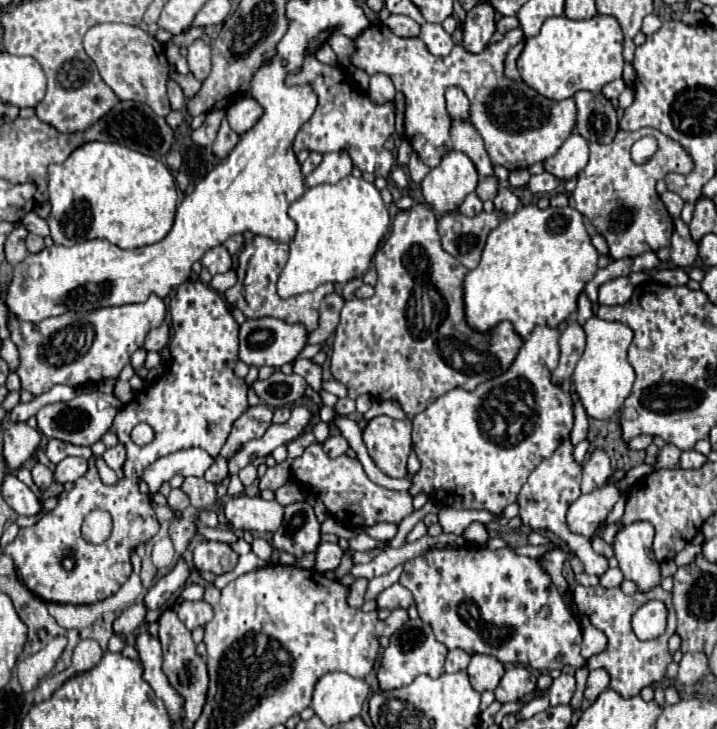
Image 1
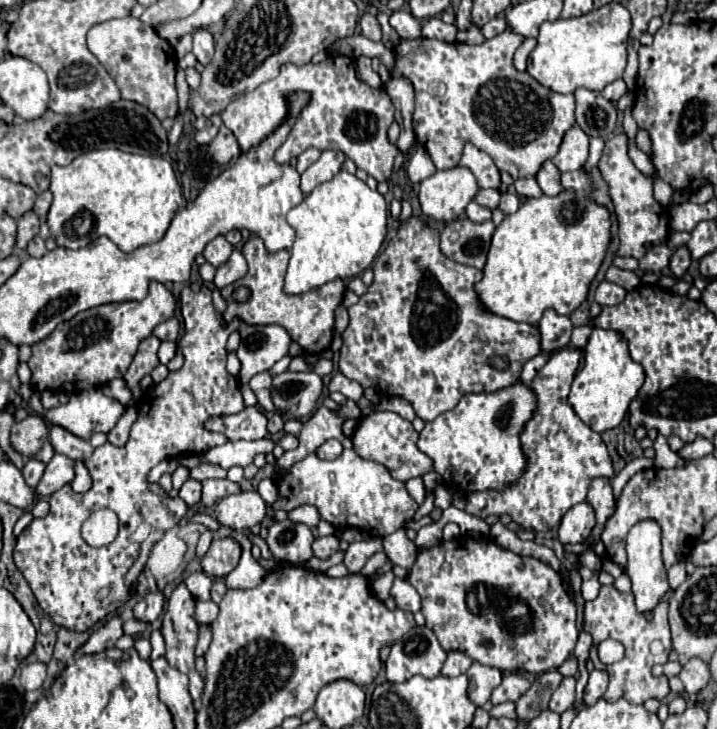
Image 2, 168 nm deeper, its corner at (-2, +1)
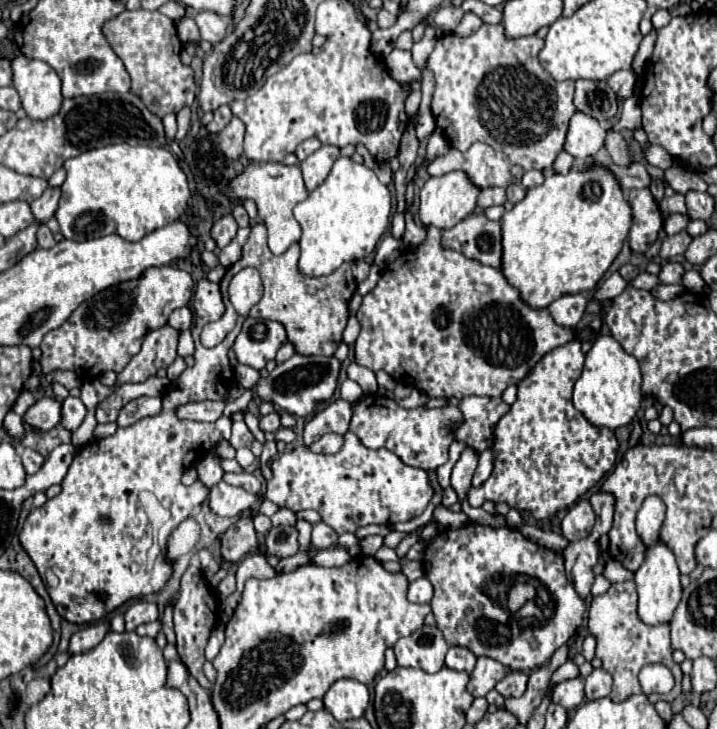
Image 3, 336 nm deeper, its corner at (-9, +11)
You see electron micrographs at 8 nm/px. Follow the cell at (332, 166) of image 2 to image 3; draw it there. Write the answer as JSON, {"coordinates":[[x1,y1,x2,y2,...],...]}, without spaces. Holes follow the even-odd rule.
{"coordinates":[[321,146,317,152,313,152,307,160,303,160,299,164,301,170,303,170,305,186,307,186,309,192,325,180,325,176,331,172,331,166,337,158,339,158,337,146]]}

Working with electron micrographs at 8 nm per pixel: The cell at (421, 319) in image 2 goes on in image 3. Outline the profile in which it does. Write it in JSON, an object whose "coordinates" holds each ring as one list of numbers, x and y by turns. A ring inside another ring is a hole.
{"coordinates":[[425,226,425,230,427,230,425,242,419,244,415,250,403,251,396,260,387,264,381,274,381,278,379,278,379,282,377,282,377,286,367,296,363,296,361,308,357,312,357,320,361,324,361,332,359,332,359,338,355,342,355,362,359,366,365,366,365,368,369,368,373,372,385,370,389,376,393,376,395,382,411,386,411,388,417,388,423,394,427,394,429,398,457,398,457,400,461,400,461,398,471,396,471,394,475,394,475,396,501,396,507,386,519,384,549,350,553,350,553,348,557,348,557,346,561,346,565,342,571,342,575,338,573,330,557,326,553,322,551,314,545,308,543,310,529,308,519,298,519,292,517,290,513,292,513,286,505,280,505,276,499,270,495,270,491,266,485,266,479,260,465,258,465,256,461,256,461,252,453,252,453,250,445,248,441,244,441,228]]}

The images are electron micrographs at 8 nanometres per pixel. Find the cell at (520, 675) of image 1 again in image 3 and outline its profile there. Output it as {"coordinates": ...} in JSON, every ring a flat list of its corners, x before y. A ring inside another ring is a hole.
{"coordinates":[[513,670,501,682,497,682,495,690,501,696,505,696,505,698,509,698,509,696,521,696,525,692,525,688,527,688,527,680,529,680,529,676,525,672]]}

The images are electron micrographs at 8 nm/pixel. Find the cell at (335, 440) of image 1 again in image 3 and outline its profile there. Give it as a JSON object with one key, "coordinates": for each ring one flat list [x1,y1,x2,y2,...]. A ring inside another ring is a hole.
{"coordinates":[[325,434,317,442,313,442,309,446,309,450,317,452,317,454,335,454,341,448,341,444,343,444,341,434]]}

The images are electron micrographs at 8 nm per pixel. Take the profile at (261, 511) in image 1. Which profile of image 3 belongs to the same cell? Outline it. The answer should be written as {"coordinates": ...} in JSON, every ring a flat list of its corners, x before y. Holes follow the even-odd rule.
{"coordinates":[[219,482,209,492,209,506,219,516,241,516,245,510,253,508,257,500,257,494,245,492,237,486,229,486,225,482]]}

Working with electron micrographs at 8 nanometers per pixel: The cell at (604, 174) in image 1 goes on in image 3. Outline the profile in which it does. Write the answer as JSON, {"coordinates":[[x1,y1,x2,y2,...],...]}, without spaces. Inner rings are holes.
{"coordinates":[[649,188,631,190,629,192,629,206,633,210,629,244,631,244,633,252,643,254,657,240,659,230,663,228,663,214,661,214]]}

